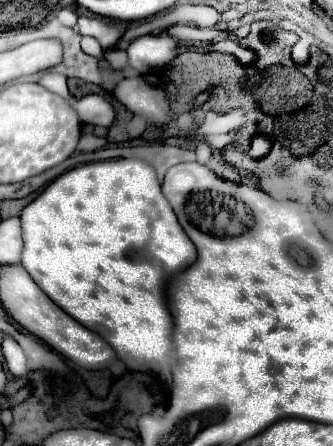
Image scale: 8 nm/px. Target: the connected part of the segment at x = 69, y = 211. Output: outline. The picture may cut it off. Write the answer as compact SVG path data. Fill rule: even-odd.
M122 158L122 160L104 160L104 162L90 162L90 164L82 164L78 168L72 168L68 172L64 172L62 176L58 176L52 184L48 184L42 194L32 200L24 210L22 210L22 238L24 238L24 252L22 252L22 266L28 270L28 274L32 276L32 280L46 292L46 296L58 304L66 314L70 314L74 320L78 320L82 326L90 328L92 332L100 334L118 354L118 358L128 366L128 370L136 370L136 372L158 372L164 378L168 378L170 374L170 362L172 360L172 316L168 312L166 306L166 278L178 270L184 270L186 266L190 266L196 260L196 248L192 244L192 240L188 240L188 236L184 234L182 226L176 220L176 214L172 212L168 200L164 198L162 190L160 190L160 182L156 178L156 170L146 164L144 160L138 158Z

